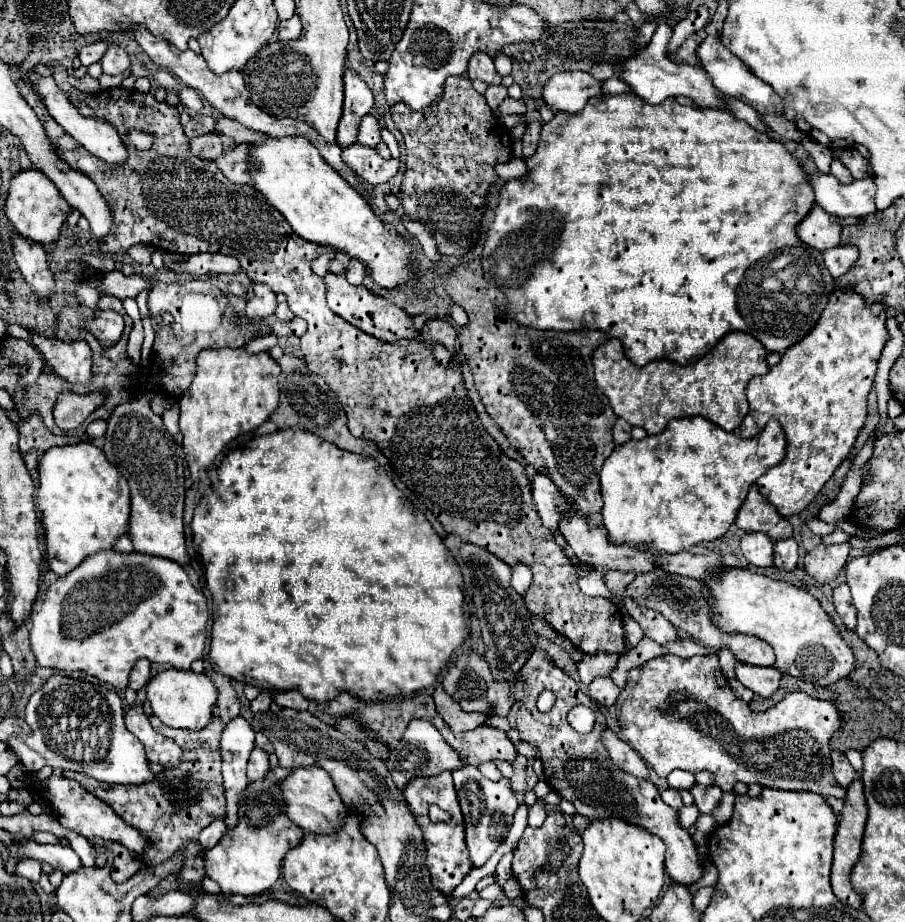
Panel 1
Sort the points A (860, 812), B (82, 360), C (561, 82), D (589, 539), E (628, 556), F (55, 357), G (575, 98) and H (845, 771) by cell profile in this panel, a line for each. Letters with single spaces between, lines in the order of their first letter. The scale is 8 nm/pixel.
A
B F
C G
D E
H

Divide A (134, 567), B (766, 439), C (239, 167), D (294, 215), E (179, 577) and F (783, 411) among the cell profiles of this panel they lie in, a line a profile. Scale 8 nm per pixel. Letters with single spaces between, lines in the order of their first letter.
A E
B
C
D
F

